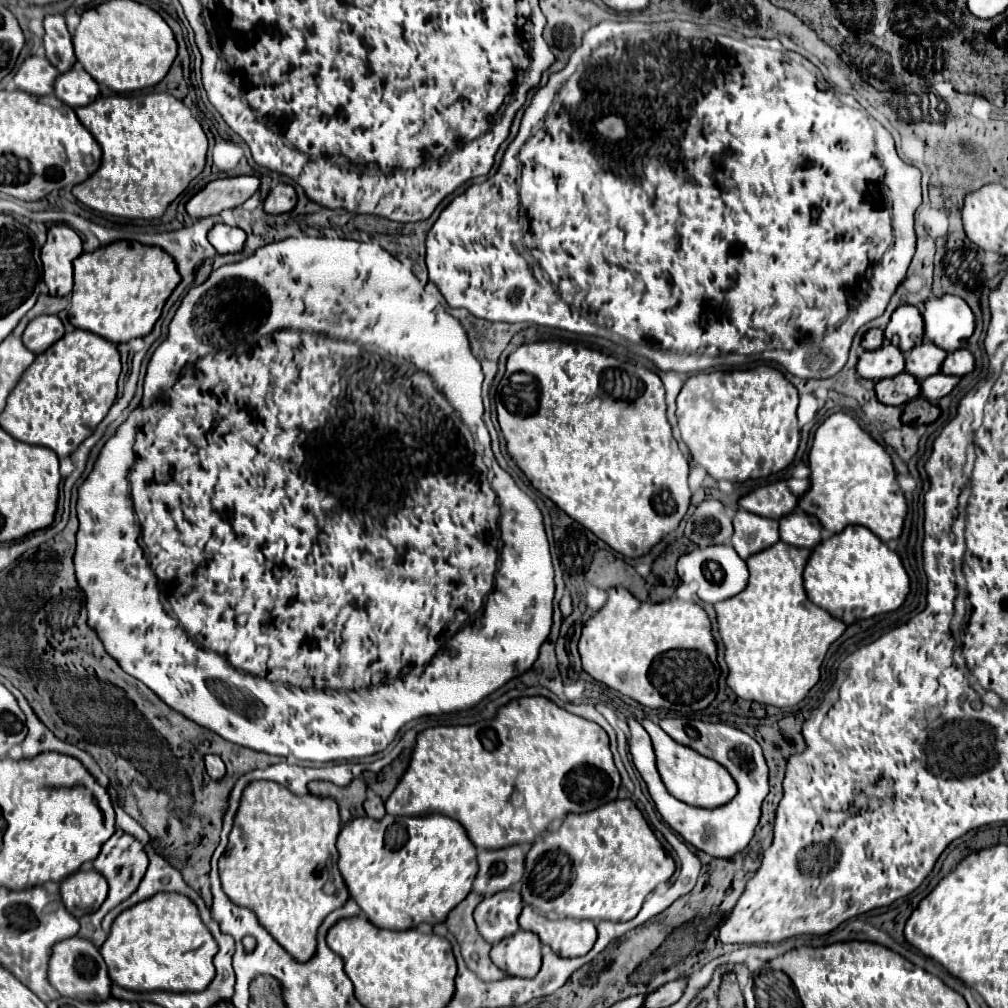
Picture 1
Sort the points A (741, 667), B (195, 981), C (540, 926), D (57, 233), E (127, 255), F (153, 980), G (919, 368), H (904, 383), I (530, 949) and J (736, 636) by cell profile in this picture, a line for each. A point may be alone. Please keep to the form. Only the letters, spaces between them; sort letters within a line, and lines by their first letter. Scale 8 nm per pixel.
A J
B F
C
D
E
G
H
I

